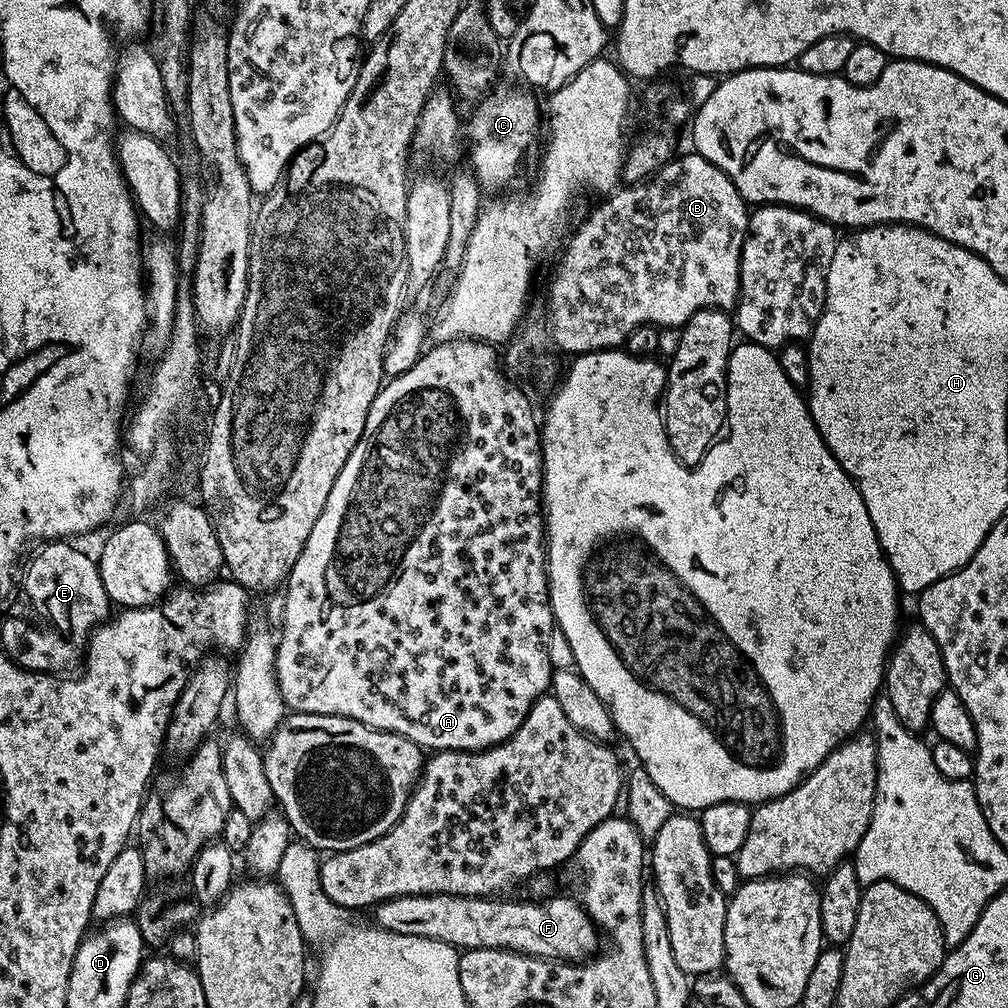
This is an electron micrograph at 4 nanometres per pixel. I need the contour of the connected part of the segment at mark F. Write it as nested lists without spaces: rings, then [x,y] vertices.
[[[434,894],[433,896],[399,896],[393,900],[383,900],[380,904],[375,905],[376,912],[375,927],[385,928],[394,934],[414,934],[418,938],[434,938],[447,944],[452,944],[458,950],[467,950],[469,948],[509,948],[511,952],[521,952],[524,956],[541,956],[543,960],[554,960],[557,962],[583,962],[595,955],[602,944],[602,936],[598,931],[596,923],[588,916],[587,910],[583,903],[577,899],[571,900],[568,896],[553,895],[545,902],[529,902],[523,904],[520,900],[500,900],[504,898],[489,898],[486,896],[447,896],[446,894]]]

